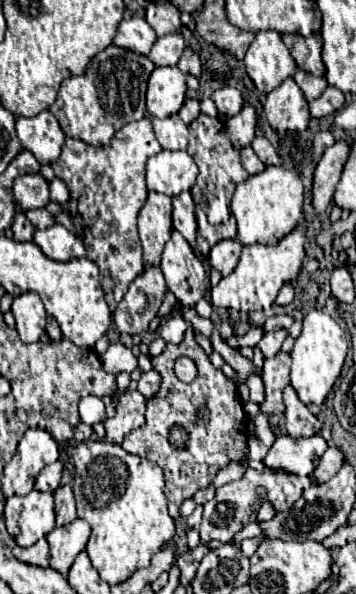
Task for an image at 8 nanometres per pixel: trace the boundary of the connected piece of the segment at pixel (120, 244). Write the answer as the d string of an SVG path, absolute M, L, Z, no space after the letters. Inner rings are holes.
M143 117L141 121L127 123L125 127L121 127L117 131L117 149L113 145L93 147L93 145L87 145L83 141L77 141L77 139L67 139L63 149L61 149L59 159L51 163L55 175L59 179L63 179L67 189L69 189L69 199L67 199L67 203L63 203L63 209L71 215L71 219L81 229L79 235L81 235L83 247L87 251L87 259L95 261L99 267L99 283L101 283L101 289L105 293L105 301L107 301L111 311L117 309L119 301L127 293L133 279L145 271L143 249L141 249L141 241L137 237L137 215L139 215L139 211L147 199L145 161L149 155L153 155L157 151L161 151L161 145L153 135L153 127L151 127L149 119ZM103 163L105 163L105 195L103 195L103 181L99 177L99 175L103 175Z

